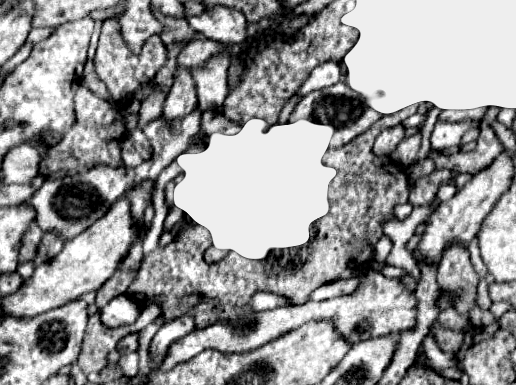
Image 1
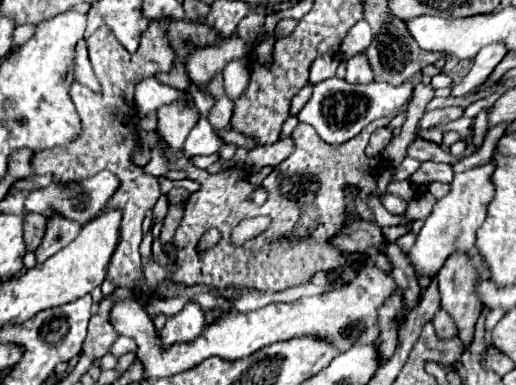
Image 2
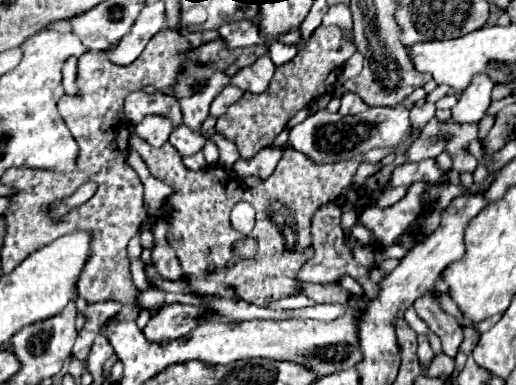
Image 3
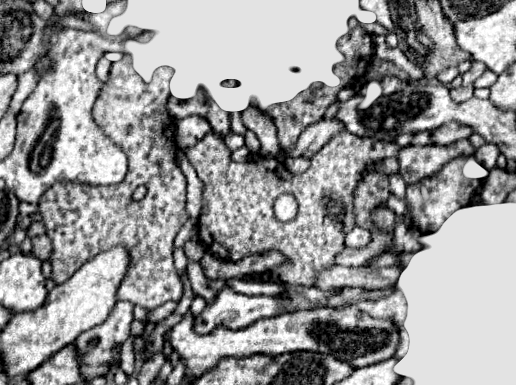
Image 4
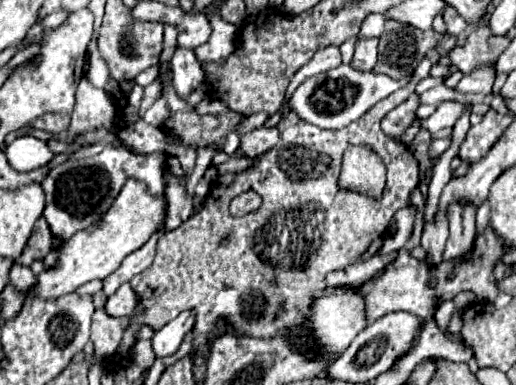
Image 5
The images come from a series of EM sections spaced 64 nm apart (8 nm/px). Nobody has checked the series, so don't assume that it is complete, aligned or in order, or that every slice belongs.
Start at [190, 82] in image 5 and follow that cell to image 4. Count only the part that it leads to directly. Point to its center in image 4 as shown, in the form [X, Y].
[190, 130]

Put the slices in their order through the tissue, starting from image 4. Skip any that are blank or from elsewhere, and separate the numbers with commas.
4, 3, 2, 1, 5

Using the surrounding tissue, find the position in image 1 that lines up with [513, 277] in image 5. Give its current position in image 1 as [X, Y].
[505, 300]

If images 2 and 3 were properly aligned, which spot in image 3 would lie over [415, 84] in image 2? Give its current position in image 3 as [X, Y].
[410, 109]

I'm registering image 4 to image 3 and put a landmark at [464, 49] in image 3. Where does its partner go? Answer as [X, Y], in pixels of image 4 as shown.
[499, 26]

